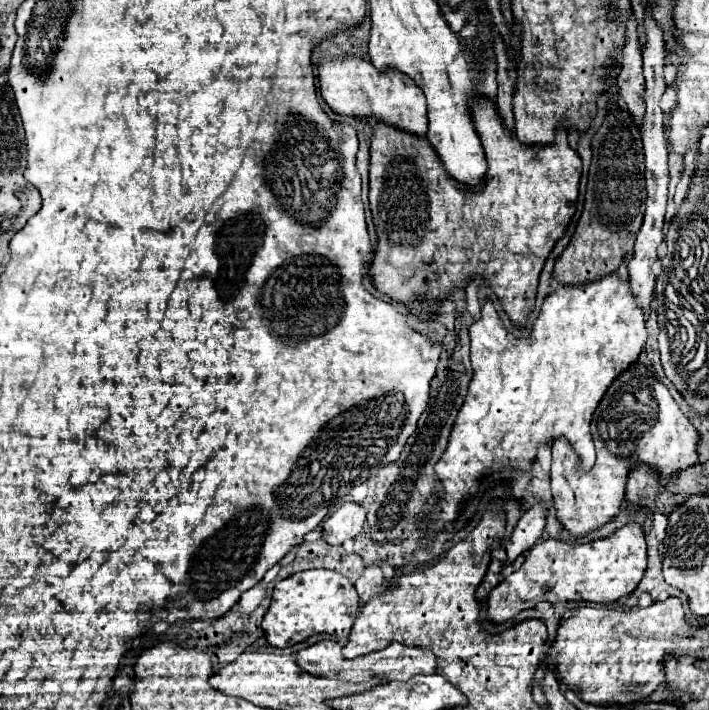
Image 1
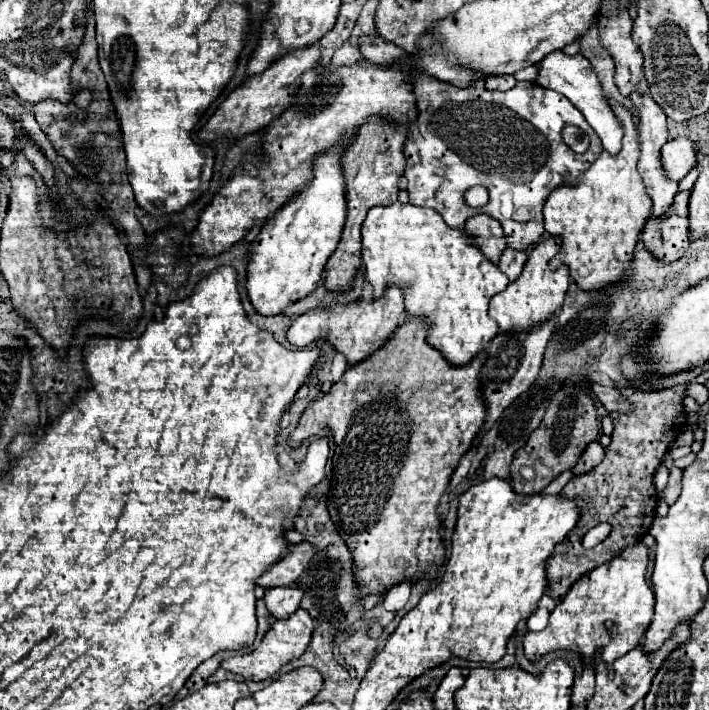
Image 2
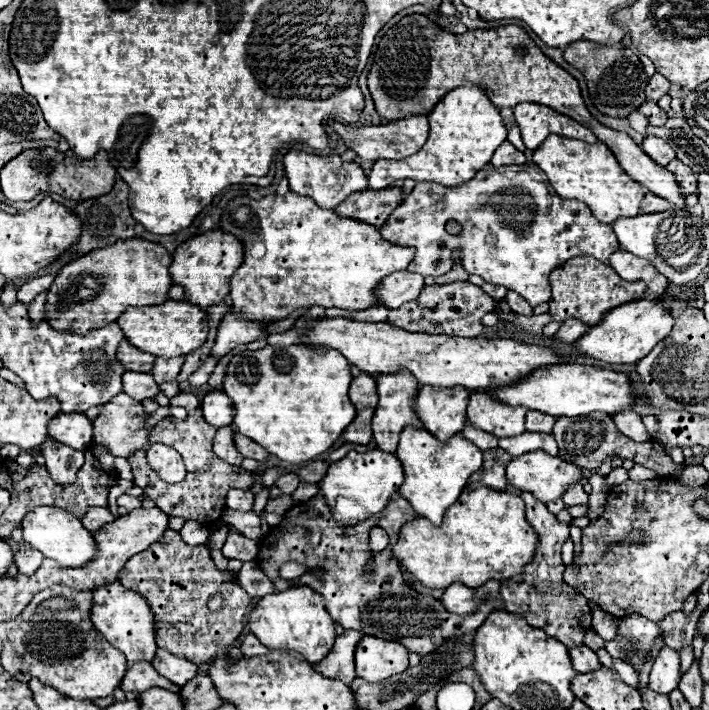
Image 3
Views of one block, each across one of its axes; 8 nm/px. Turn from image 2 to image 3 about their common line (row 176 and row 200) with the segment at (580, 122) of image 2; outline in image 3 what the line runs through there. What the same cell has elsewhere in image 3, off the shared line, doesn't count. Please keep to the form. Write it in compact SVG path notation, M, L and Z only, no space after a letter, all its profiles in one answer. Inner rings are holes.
M488 164L486 170L480 170L480 172L478 172L470 182L466 182L466 186L458 186L458 188L454 188L454 190L446 190L446 188L444 188L442 200L436 202L436 204L426 204L426 202L422 204L420 198L426 198L426 192L424 192L424 194L420 194L420 192L416 194L416 186L414 186L414 190L410 192L410 196L406 198L406 202L400 204L400 206L392 212L392 216L388 218L386 226L382 226L382 230L380 230L384 240L388 240L388 242L392 242L392 244L396 244L396 246L410 246L410 248L416 248L414 260L412 260L410 266L406 268L408 272L416 272L416 274L422 274L422 276L442 276L442 274L450 272L452 266L456 264L456 260L452 260L452 252L454 252L454 250L460 250L460 252L462 252L462 260L460 260L458 264L460 264L468 274L478 274L478 276L484 278L484 282L500 284L500 286L504 286L504 288L512 290L512 292L518 292L526 302L530 302L530 306L538 306L538 304L544 304L544 302L550 300L550 284L548 284L548 276L550 276L550 272L556 270L558 266L564 266L568 260L572 260L572 258L576 258L576 256L592 256L592 258L596 258L596 260L600 260L600 262L606 262L606 260L610 258L610 254L614 254L616 250L620 250L620 244L618 244L618 240L616 240L616 234L614 234L612 226L606 226L606 224L602 224L602 222L598 222L598 220L590 214L590 208L588 208L584 202L562 200L562 198L558 198L556 194L550 194L548 186L546 186L544 182L534 180L532 174L528 174L528 172L502 174L502 172L494 170L494 166ZM448 220L458 220L458 222L462 224L462 234L460 234L460 236L446 234L444 226L446 226Z

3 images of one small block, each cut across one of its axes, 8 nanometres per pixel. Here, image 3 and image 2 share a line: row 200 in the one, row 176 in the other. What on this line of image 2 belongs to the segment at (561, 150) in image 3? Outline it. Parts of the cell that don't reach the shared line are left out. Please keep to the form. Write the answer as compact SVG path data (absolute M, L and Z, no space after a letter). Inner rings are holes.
M610 102L614 108L614 114L624 126L624 142L618 156L610 156L608 152L602 152L600 158L582 174L582 182L578 186L560 186L556 188L546 206L544 206L544 228L550 236L560 238L560 252L556 256L556 264L564 264L570 270L572 280L584 290L604 288L606 284L618 284L622 276L626 276L626 268L630 268L630 262L634 260L634 248L640 242L640 232L646 224L646 220L652 216L652 200L646 194L644 182L636 170L640 148L638 148L638 134L634 128L632 112L626 108Z

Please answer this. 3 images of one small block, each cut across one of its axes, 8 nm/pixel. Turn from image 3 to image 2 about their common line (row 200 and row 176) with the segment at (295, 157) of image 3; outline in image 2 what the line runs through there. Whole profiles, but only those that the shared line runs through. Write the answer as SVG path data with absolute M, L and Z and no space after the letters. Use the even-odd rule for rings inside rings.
M330 148L316 156L314 180L294 196L254 238L246 264L246 290L254 310L262 316L284 314L292 302L316 290L324 266L336 250L346 220L344 176L340 170L344 150Z

